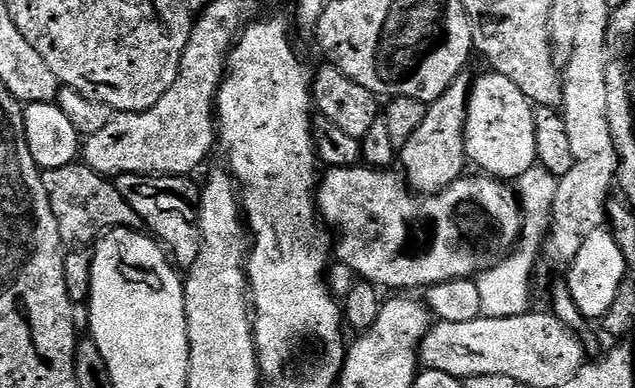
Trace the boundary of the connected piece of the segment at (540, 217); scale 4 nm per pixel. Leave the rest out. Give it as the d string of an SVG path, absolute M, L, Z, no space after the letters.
M534 164L526 174L515 181L518 202L525 210L525 226L517 243L517 250L502 258L497 264L481 273L476 280L479 289L481 312L486 318L523 315L528 312L531 295L531 275L535 263L540 260L544 240L551 232L553 207L557 196L558 176L553 175L541 164Z

